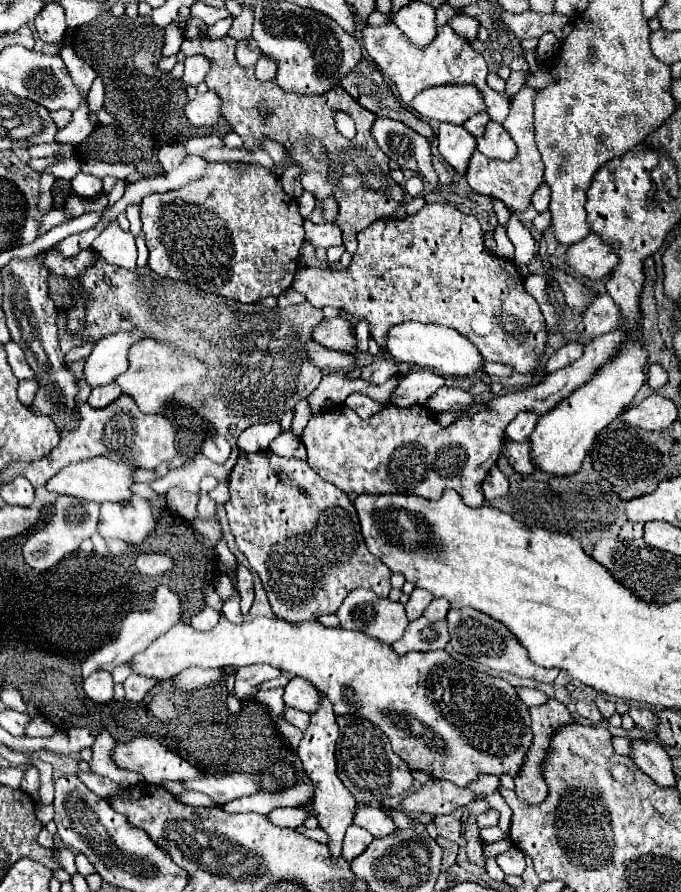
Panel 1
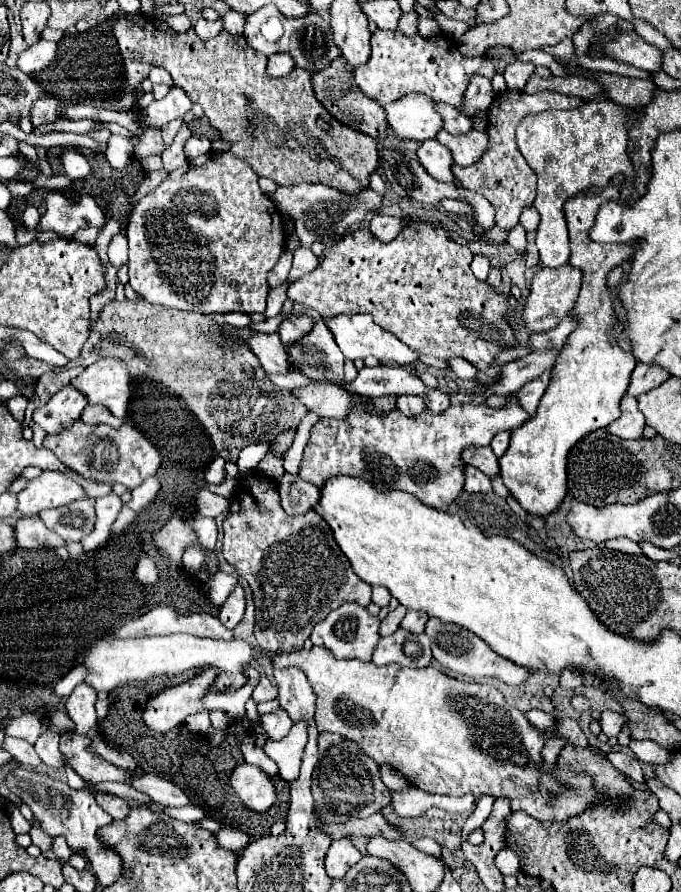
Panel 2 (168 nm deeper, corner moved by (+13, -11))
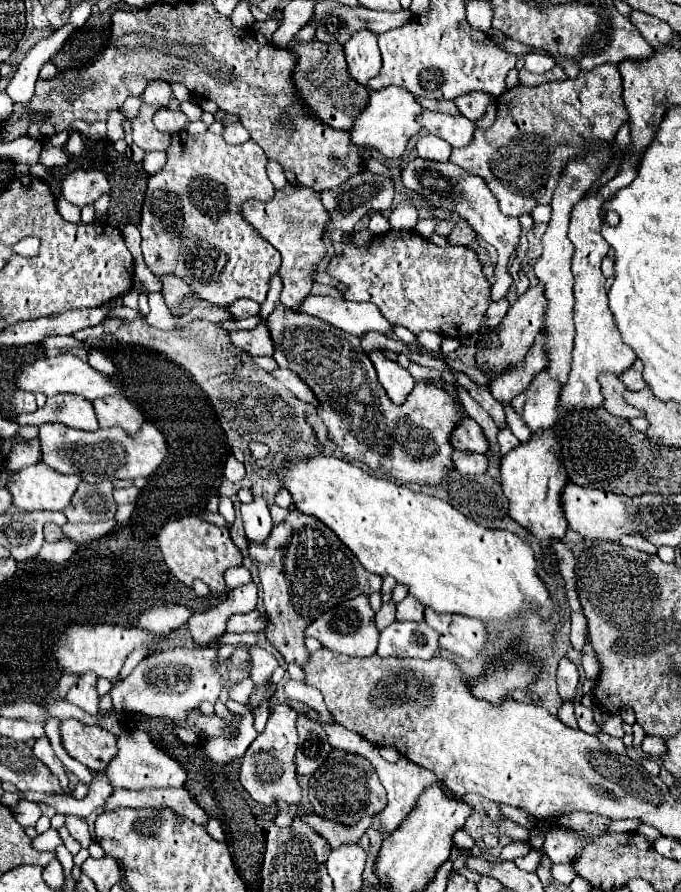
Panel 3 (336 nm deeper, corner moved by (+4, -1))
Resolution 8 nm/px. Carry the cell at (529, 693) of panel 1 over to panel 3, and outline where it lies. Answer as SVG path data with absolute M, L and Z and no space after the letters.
M564 701L564 703L562 703L562 707L558 709L558 719L560 719L564 725L572 727L572 729L578 727L578 725L576 725L576 717L574 717L574 705L572 705L570 701Z

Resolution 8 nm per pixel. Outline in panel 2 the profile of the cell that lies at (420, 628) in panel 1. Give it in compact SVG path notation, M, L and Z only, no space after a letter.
M397 629L393 635L379 639L373 651L373 663L377 667L397 663L401 667L427 667L431 663L429 637L425 633L411 633Z

